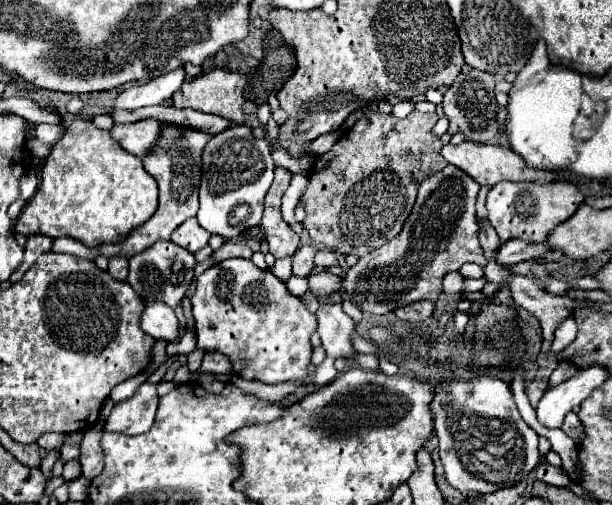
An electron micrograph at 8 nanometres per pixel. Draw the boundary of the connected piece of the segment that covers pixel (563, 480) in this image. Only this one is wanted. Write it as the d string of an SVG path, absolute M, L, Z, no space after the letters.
M541 462L534 471L535 476L542 476L544 482L549 485L567 488L571 484L569 474L562 467L551 466L549 462Z

